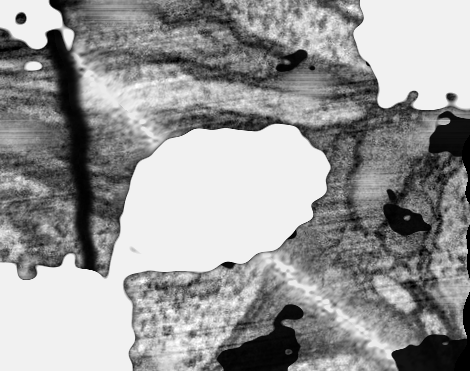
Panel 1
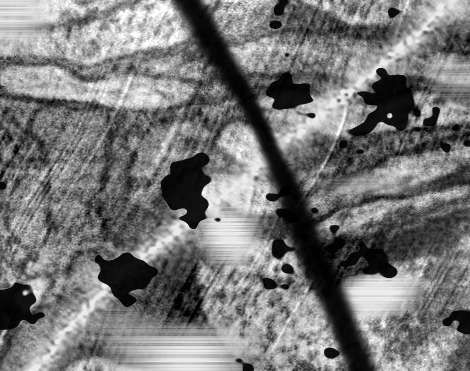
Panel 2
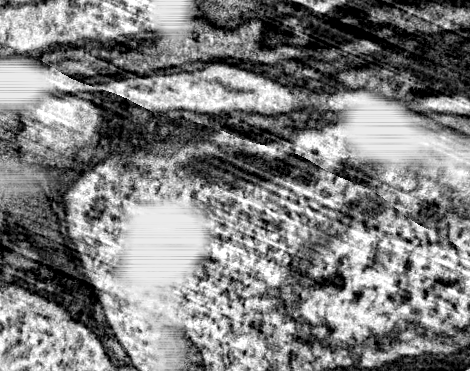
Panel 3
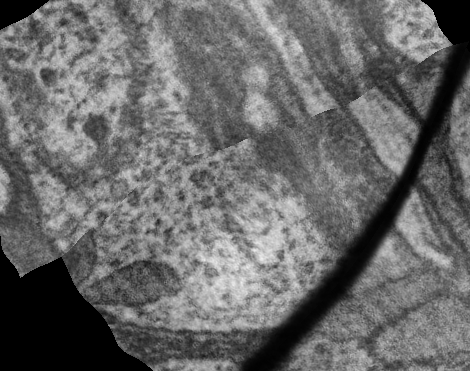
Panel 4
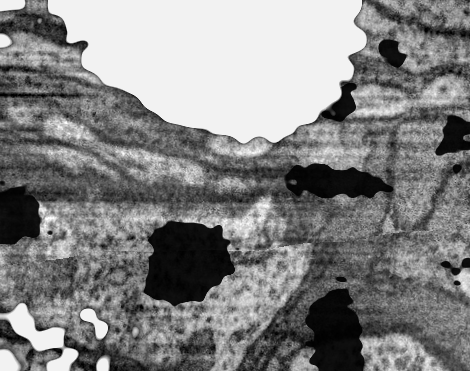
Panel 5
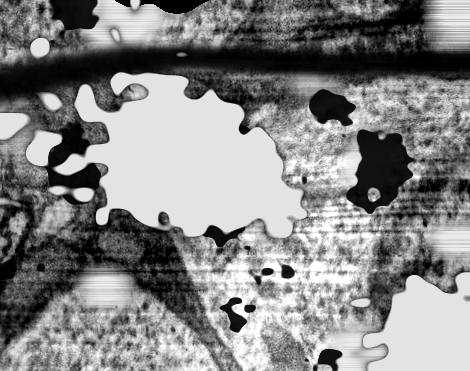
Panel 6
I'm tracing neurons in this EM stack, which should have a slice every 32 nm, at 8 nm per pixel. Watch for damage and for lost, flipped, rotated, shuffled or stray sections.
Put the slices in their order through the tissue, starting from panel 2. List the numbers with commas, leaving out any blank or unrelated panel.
2, 5, 1, 4, 3, 6

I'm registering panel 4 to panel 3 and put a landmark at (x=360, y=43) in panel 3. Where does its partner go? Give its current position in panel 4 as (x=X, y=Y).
(x=343, y=24)

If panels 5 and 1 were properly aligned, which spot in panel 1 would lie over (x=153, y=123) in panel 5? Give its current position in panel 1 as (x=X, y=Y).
(x=123, y=145)

